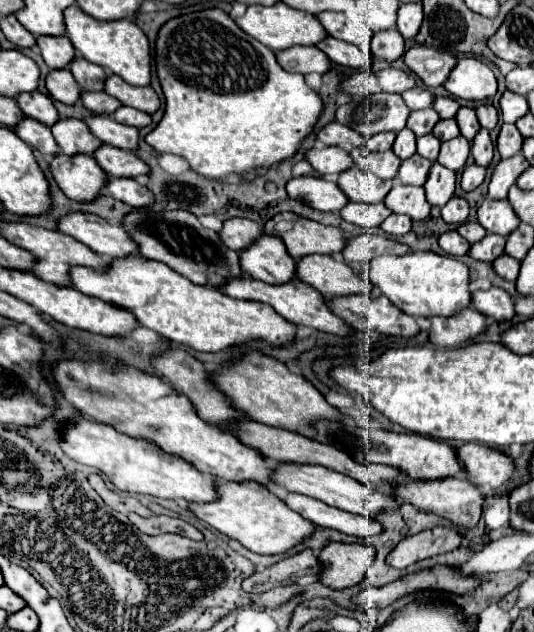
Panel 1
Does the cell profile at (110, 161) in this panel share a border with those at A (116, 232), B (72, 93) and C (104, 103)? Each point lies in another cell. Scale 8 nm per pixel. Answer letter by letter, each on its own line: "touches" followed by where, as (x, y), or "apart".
A: apart
B: apart
C: apart

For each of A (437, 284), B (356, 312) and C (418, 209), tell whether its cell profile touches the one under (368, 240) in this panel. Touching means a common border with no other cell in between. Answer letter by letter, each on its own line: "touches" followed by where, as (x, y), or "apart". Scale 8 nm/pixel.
A: touches (385, 254)
B: apart
C: apart

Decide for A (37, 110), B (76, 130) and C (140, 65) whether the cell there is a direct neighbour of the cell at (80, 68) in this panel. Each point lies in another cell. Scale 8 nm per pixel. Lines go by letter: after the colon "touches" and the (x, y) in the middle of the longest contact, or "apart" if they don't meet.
A: apart
B: apart
C: touches (92, 62)

